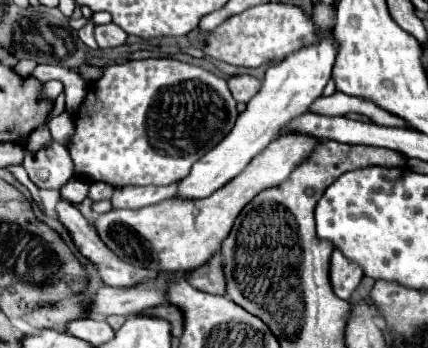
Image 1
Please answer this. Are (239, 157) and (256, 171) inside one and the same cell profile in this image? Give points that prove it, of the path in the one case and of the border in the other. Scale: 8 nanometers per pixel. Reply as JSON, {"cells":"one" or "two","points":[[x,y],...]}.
{"cells":"two","points":[[217,190],[242,173],[250,164],[250,161],[258,153],[264,151],[277,137]]}

